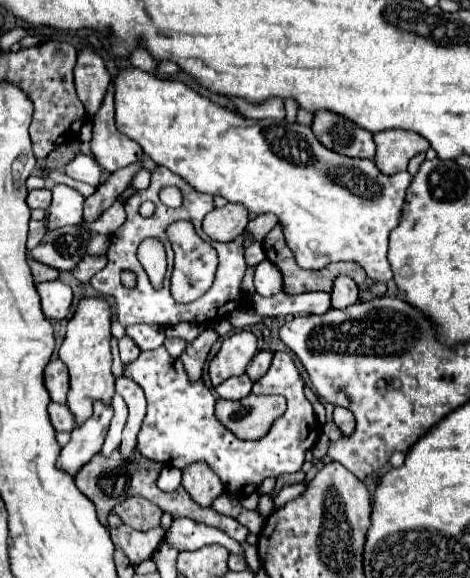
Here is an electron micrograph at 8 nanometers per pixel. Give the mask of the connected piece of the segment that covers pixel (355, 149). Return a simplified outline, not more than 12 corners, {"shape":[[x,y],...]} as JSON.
{"shape":[[314,112],[320,144],[350,158],[374,158],[372,134],[336,112]]}

